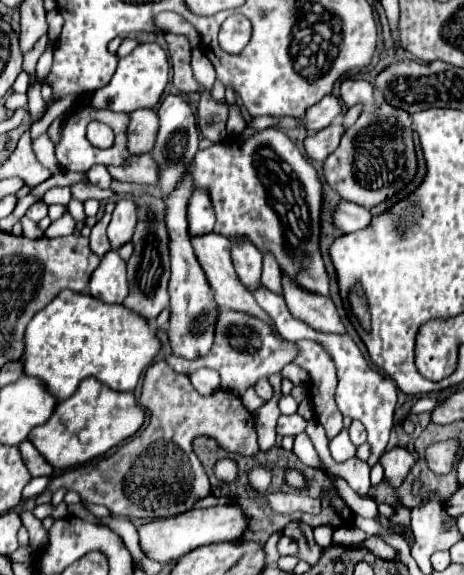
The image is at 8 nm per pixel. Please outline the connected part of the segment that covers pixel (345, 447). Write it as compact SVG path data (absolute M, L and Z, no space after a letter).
M343 429L339 435L335 435L329 441L329 451L335 461L347 461L347 459L355 457L355 445L347 437L347 429Z

